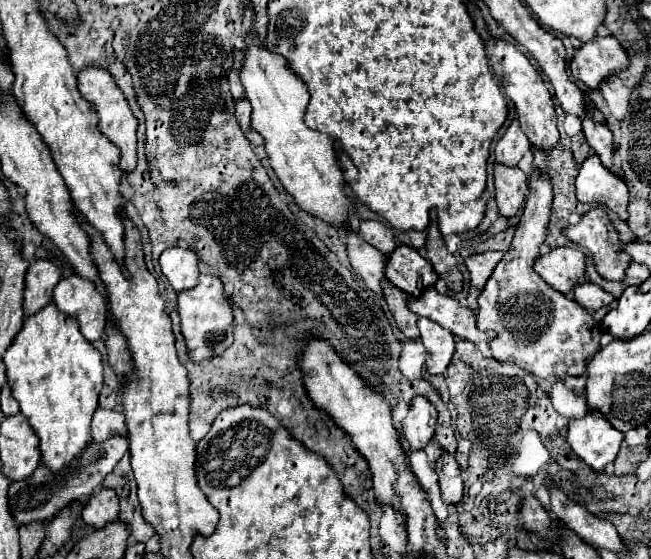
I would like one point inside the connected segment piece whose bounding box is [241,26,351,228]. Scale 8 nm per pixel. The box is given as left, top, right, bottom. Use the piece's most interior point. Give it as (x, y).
(304, 160)

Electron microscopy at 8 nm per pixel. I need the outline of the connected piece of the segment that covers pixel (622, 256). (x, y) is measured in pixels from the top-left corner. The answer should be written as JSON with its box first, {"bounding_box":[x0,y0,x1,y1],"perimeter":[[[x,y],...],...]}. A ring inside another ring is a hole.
{"bounding_box":[561,208,631,280],"perimeter":[[[601,208],[585,212],[575,226],[561,230],[565,238],[581,246],[593,256],[597,272],[607,280],[623,280],[631,258],[621,250],[617,230]]]}

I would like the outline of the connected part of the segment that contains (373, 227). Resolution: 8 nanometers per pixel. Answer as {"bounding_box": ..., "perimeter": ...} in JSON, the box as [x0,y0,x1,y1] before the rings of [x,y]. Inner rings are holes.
{"bounding_box":[359,220,397,254],"perimeter":[[[361,220],[361,224],[359,224],[359,234],[361,234],[361,238],[363,238],[365,242],[369,242],[371,246],[375,246],[375,248],[381,250],[383,254],[393,252],[393,248],[397,246],[391,228],[385,226],[383,222],[377,222],[377,220]]]}

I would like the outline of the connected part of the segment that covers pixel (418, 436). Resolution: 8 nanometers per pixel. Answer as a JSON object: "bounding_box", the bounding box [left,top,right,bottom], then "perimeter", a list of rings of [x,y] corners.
{"bounding_box":[403,396,437,450],"perimeter":[[[423,396],[413,398],[409,414],[403,420],[403,436],[409,442],[411,450],[423,450],[431,442],[435,424],[437,424],[435,406]]]}

